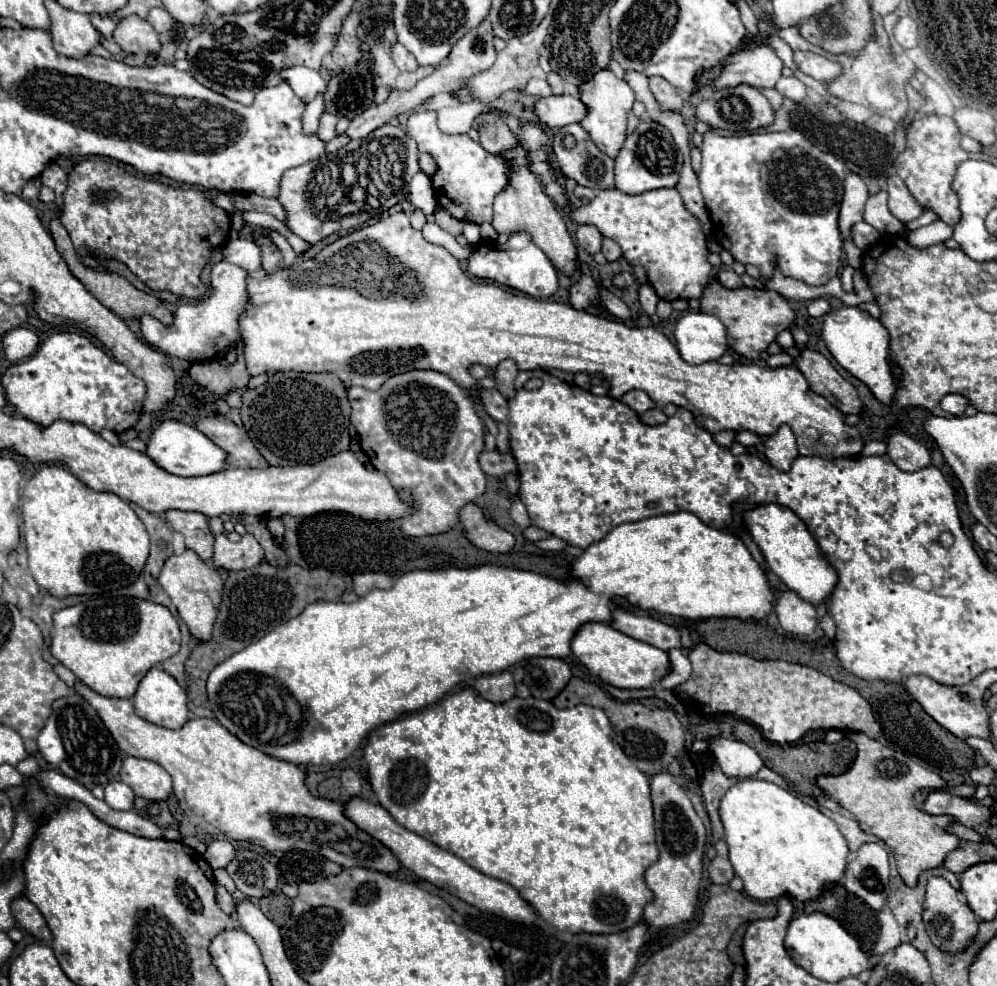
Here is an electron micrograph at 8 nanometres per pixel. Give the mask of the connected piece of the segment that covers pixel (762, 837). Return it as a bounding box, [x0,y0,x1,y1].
[719,777,849,901]

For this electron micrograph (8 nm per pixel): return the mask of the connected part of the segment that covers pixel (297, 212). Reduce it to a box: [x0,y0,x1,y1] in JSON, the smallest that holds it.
[279,163,371,245]

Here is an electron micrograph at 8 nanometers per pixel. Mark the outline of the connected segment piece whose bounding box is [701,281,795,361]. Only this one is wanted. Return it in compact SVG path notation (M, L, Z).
M713 281L701 299L701 311L711 313L723 321L727 327L729 347L739 355L757 361L761 353L777 339L777 335L795 325L795 313L785 297L769 289L725 289L719 281Z

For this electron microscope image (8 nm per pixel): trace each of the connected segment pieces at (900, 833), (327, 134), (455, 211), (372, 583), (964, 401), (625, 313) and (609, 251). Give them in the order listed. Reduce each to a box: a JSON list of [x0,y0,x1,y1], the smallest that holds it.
[[817,733,959,887],[317,113,339,141],[407,111,511,223],[353,573,393,597],[941,393,969,415],[601,289,631,321],[601,239,621,263]]

